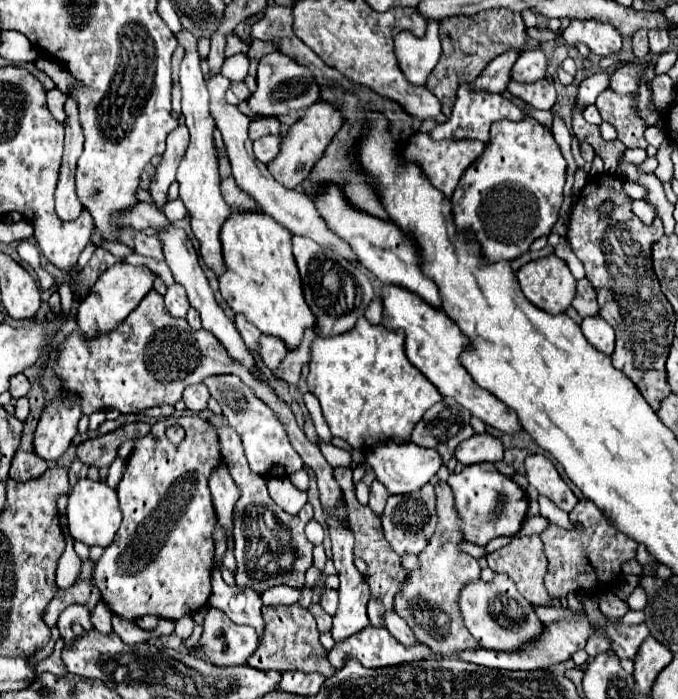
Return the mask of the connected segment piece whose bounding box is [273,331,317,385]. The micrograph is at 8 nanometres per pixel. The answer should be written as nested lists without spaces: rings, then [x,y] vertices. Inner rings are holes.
[[[305,331],[305,337],[301,339],[301,347],[295,349],[295,351],[291,351],[291,353],[281,361],[281,365],[273,371],[275,379],[285,381],[285,383],[289,383],[289,385],[295,385],[295,383],[299,381],[301,367],[303,367],[305,363],[309,363],[309,345],[311,345],[311,341],[315,339],[315,335],[317,335],[315,331]]]

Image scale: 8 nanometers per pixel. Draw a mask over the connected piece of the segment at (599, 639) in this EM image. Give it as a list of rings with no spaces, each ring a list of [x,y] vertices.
[[[593,635],[591,639],[589,639],[589,643],[587,643],[587,647],[585,647],[585,651],[587,651],[587,655],[593,659],[595,655],[599,655],[599,653],[603,653],[603,651],[607,651],[609,649],[609,639],[605,637],[605,635]]]

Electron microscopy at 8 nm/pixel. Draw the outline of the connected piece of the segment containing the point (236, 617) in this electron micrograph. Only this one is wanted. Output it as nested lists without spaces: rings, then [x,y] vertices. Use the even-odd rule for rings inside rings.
[[[219,569],[211,575],[211,605],[221,609],[229,619],[233,619],[239,625],[249,625],[259,635],[263,635],[263,615],[261,615],[261,595],[253,589],[241,589],[241,587],[229,587]]]

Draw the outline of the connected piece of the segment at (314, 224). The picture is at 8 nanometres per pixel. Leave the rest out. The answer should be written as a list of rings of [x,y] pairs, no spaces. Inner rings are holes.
[[[223,75],[207,79],[207,89],[209,89],[209,95],[211,95],[211,113],[213,113],[215,121],[217,121],[217,129],[223,135],[223,141],[225,141],[225,147],[227,147],[227,155],[229,155],[229,161],[231,161],[231,167],[233,167],[233,177],[239,183],[239,187],[243,187],[243,191],[247,191],[259,203],[259,207],[263,209],[263,213],[271,215],[277,223],[281,223],[283,227],[287,227],[293,235],[309,237],[315,243],[319,243],[321,247],[335,249],[335,253],[339,253],[349,263],[359,261],[357,255],[351,251],[351,247],[347,243],[343,243],[343,239],[337,237],[327,227],[327,223],[319,215],[319,211],[317,211],[315,203],[311,201],[311,197],[307,197],[307,195],[303,195],[303,193],[299,193],[295,189],[285,189],[283,185],[279,185],[271,177],[271,173],[267,171],[267,167],[263,163],[259,163],[255,159],[255,155],[251,155],[251,139],[247,135],[249,119],[237,107],[227,105],[227,101],[225,101],[225,91],[230,88],[230,84],[229,79],[223,77]]]

